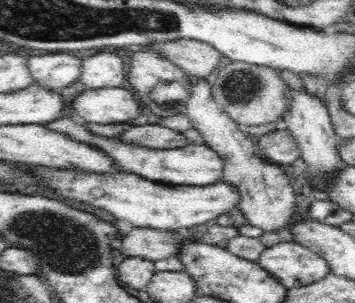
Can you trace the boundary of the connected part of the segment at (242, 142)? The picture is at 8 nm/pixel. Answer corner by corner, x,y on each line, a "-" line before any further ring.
190,76
191,96
184,101
184,112
193,128
203,137
205,144
223,159
221,181
227,182
241,194
239,208
247,222
263,232
278,232
287,229
295,209
295,193
289,179
278,164
265,159
258,151
256,140
247,136
244,128
235,123
212,98
212,85
207,80

